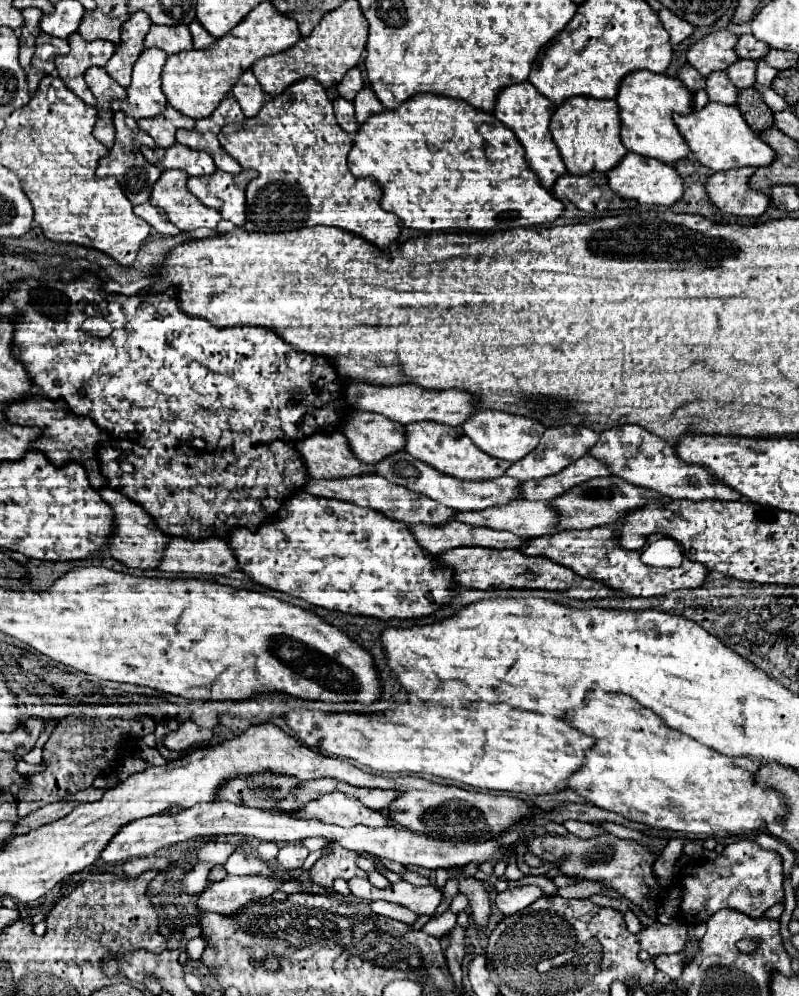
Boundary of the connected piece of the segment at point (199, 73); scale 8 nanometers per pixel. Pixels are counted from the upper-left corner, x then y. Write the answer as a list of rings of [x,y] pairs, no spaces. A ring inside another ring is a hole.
[[[262,3],[254,7],[242,23],[238,23],[226,37],[218,39],[216,45],[212,45],[206,51],[186,51],[170,55],[164,71],[162,71],[162,91],[168,99],[168,103],[192,117],[192,119],[204,119],[214,113],[214,109],[226,99],[226,95],[236,85],[238,77],[248,71],[258,59],[274,53],[282,53],[290,47],[294,47],[300,39],[300,31],[294,19],[278,13],[272,3]]]

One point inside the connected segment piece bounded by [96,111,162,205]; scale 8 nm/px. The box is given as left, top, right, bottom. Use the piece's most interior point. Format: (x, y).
(136, 176)

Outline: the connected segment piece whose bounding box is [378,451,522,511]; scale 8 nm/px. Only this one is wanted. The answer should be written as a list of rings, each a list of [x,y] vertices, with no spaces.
[[[406,451],[396,453],[394,457],[390,457],[386,461],[380,461],[378,473],[396,485],[402,485],[410,491],[426,495],[426,497],[430,497],[450,509],[458,509],[458,511],[482,511],[488,507],[506,505],[510,501],[522,499],[522,495],[520,495],[522,481],[518,481],[514,477],[498,477],[498,481],[472,481],[472,483],[458,481],[456,477],[442,477],[442,473],[434,473],[434,469],[428,469],[428,465],[414,461]]]

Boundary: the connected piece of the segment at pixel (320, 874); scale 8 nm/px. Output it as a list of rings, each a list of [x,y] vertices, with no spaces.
[[[332,843],[330,845],[332,849],[332,855],[326,855],[322,859],[318,859],[310,871],[310,879],[312,883],[316,885],[322,885],[322,887],[330,887],[334,883],[336,877],[342,877],[342,879],[351,879],[354,875],[358,877],[364,877],[366,873],[362,873],[362,869],[356,867],[356,858],[365,857],[372,859],[375,864],[375,868],[380,870],[380,873],[385,875],[386,869],[383,869],[383,865],[380,859],[376,856],[368,853],[356,853],[344,847],[338,847],[338,843]]]

